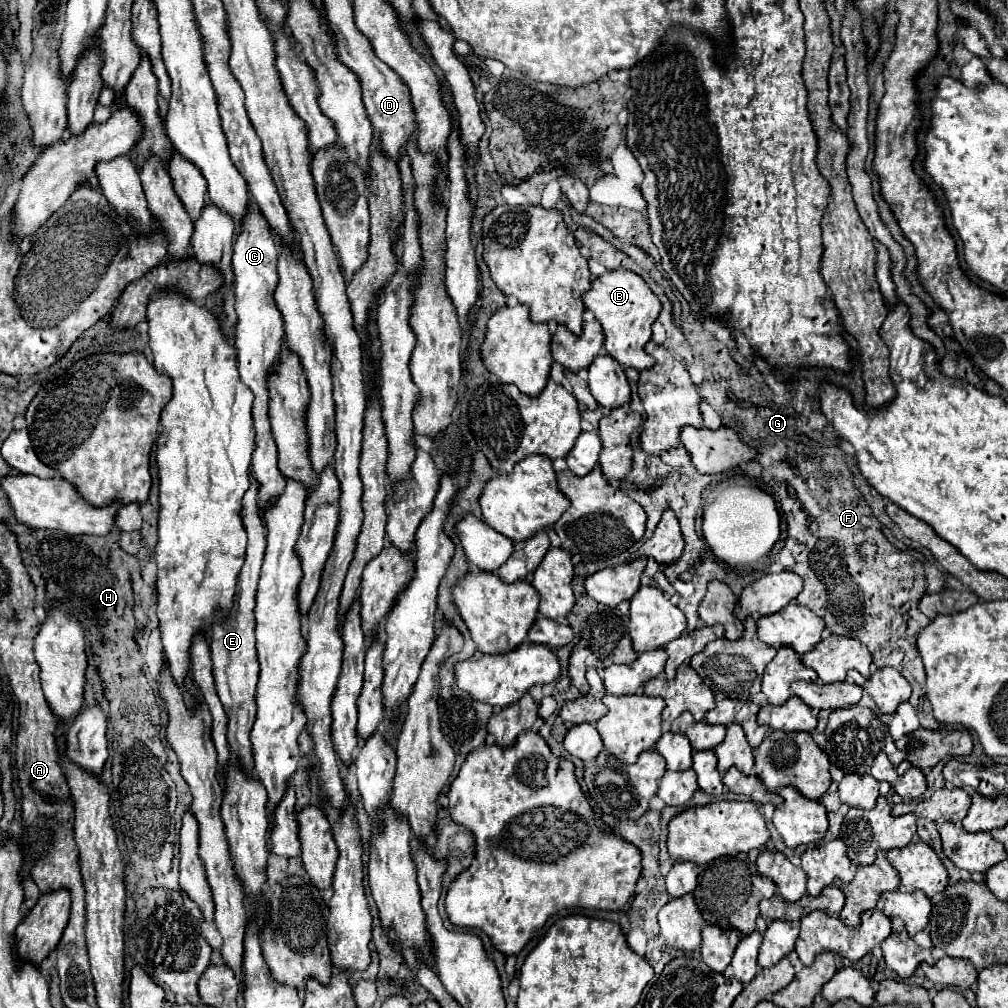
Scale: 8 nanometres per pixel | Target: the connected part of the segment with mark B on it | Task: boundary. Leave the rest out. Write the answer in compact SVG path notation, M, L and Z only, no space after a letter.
M616 269L592 281L592 289L584 295L584 305L596 317L604 331L604 349L622 367L634 367L636 371L652 369L654 359L644 351L644 345L652 337L652 325L660 315L660 301L640 275Z

